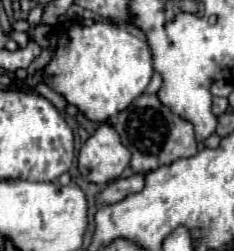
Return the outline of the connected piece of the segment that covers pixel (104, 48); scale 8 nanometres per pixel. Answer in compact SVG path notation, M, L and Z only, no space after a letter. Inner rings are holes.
M73 22L69 30L59 36L55 56L43 68L43 82L63 94L63 98L77 106L89 120L107 122L145 92L151 74L151 50L147 42L129 32L129 28L109 22L95 22L91 26Z

